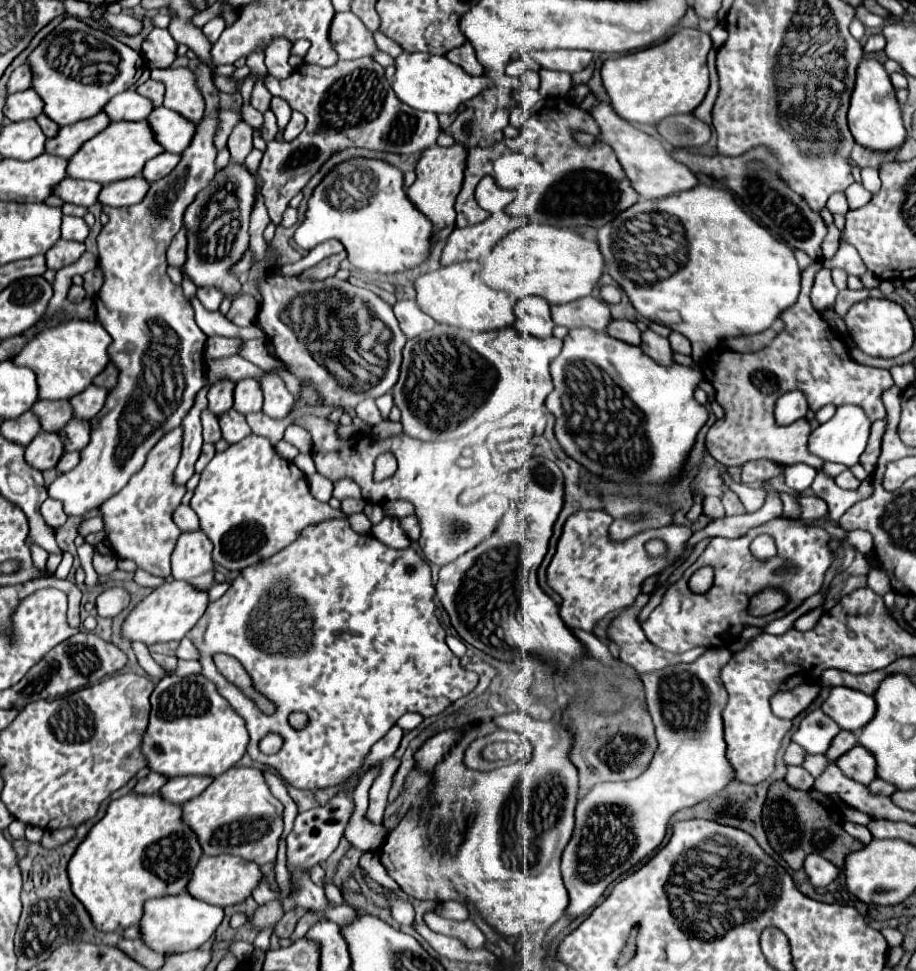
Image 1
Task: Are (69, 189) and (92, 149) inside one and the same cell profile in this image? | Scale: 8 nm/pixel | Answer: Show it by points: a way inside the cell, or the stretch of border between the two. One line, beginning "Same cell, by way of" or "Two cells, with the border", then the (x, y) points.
Two cells, with the border (68, 177), (81, 180), (90, 180), (102, 184), (103, 186)

